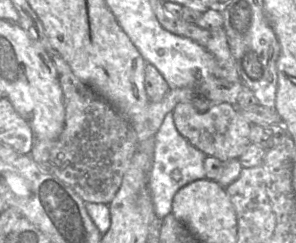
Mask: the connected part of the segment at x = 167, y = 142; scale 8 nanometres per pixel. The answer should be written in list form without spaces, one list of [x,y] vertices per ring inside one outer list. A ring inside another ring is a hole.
[[[167,114],[155,134],[155,149],[153,162],[147,176],[147,183],[152,197],[155,215],[162,219],[172,212],[172,201],[179,189],[185,185],[206,178],[204,159],[206,156],[192,146],[177,131],[172,114]],[[173,171],[179,171],[180,179],[175,181],[171,177]]]

